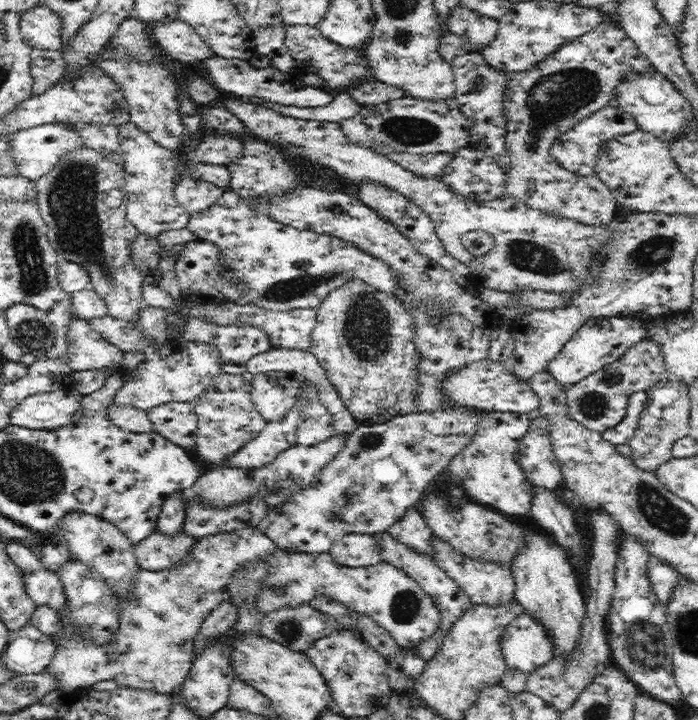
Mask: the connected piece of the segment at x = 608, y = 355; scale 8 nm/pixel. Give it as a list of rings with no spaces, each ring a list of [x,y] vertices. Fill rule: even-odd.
[[[592,316],[582,328],[576,332],[569,342],[563,347],[561,352],[556,354],[546,367],[546,373],[556,381],[561,387],[569,389],[573,384],[579,383],[583,378],[598,372],[607,364],[615,363],[624,354],[646,340],[649,333],[646,332],[638,323],[626,317],[596,317]]]

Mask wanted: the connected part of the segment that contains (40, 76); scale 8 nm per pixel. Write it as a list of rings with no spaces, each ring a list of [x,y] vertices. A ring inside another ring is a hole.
[[[35,48],[31,49],[29,57],[30,70],[34,79],[34,95],[42,94],[65,80],[67,62],[61,49],[42,50]]]

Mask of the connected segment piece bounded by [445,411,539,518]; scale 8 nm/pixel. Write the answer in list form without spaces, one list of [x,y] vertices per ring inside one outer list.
[[[494,411],[481,424],[480,435],[452,459],[446,468],[446,479],[453,479],[463,486],[463,492],[476,502],[485,504],[494,510],[502,510],[508,517],[524,518],[531,511],[532,499],[539,488],[526,478],[522,469],[516,464],[514,452],[518,440],[527,431],[530,413]]]

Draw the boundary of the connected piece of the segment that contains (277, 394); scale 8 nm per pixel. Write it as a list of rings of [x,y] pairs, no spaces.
[[[286,371],[261,372],[253,376],[251,385],[254,408],[270,422],[284,416],[300,394],[295,375]]]

